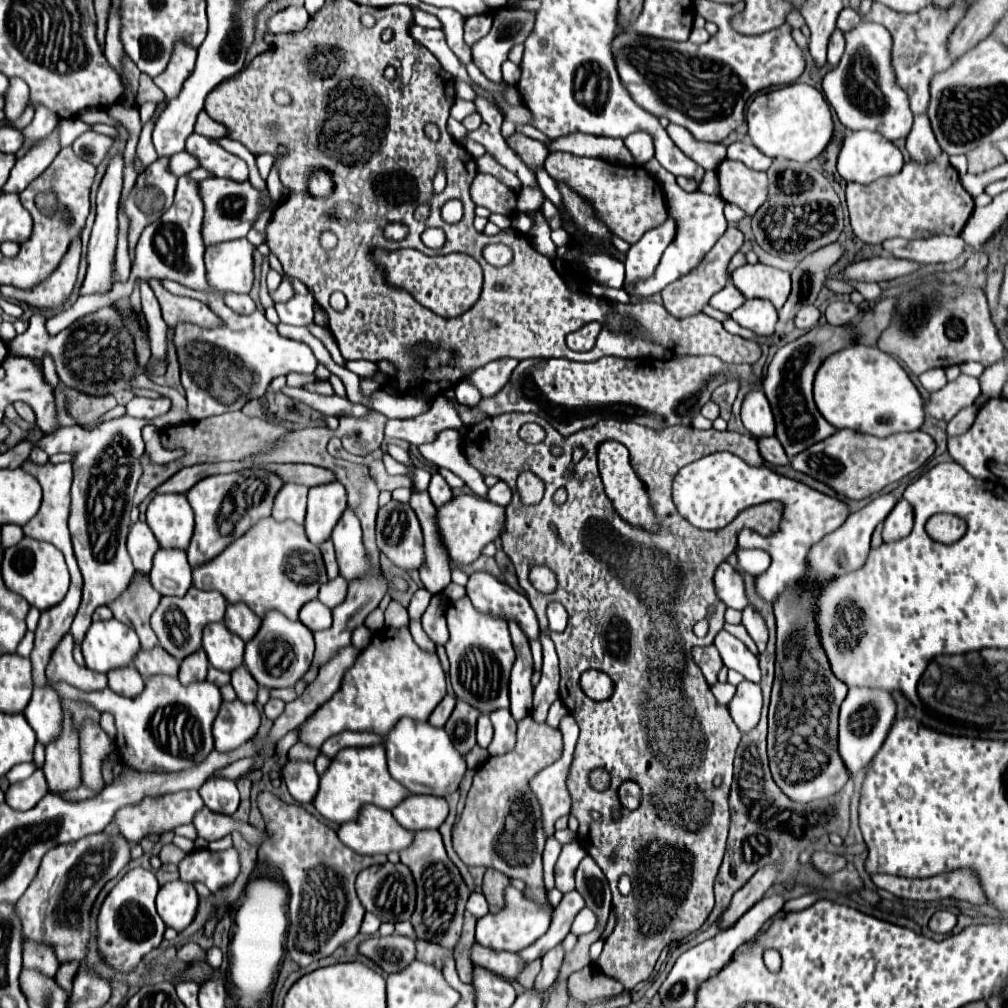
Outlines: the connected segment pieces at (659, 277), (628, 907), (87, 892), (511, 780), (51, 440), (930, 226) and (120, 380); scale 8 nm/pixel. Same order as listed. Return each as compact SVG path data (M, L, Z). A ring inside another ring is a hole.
M655 158L649 160L645 166L643 166L647 172L651 172L651 176L661 182L663 190L665 190L665 199L668 206L668 213L675 220L675 226L677 226L677 234L673 238L673 242L667 246L665 254L663 254L663 260L659 262L657 270L655 270L655 276L647 282L639 282L631 288L623 286L631 296L651 296L651 294L657 294L661 292L667 284L671 284L675 278L681 278L683 274L691 272L699 262L701 258L707 254L707 250L713 248L713 244L723 236L725 228L727 228L727 220L723 216L723 206L725 202L719 198L719 196L709 196L709 194L703 194L703 192L685 192L677 186L675 182L675 176L671 172L667 172Z
M511 412L485 418L469 426L463 438L463 454L467 462L473 468L477 468L483 476L497 476L499 480L507 482L513 490L513 500L505 508L507 520L505 530L501 534L503 550L507 552L515 566L515 572L519 574L519 584L527 592L527 598L537 614L539 628L549 634L557 648L561 668L559 698L569 708L571 716L575 716L581 728L575 758L567 778L567 788L573 798L571 814L579 820L577 842L583 844L583 850L599 864L599 868L603 868L603 874L607 876L613 892L613 912L617 916L617 924L611 936L605 938L605 946L597 960L597 966L603 974L623 980L623 986L627 990L647 980L657 964L661 950L667 944L683 940L691 932L699 930L713 908L713 880L725 854L725 840L729 830L727 798L733 776L735 748L741 740L741 732L739 728L735 728L735 722L731 720L727 708L719 706L715 696L711 694L701 670L691 660L691 648L709 646L717 632L723 628L723 612L727 606L715 596L713 572L735 550L737 534L741 532L741 528L749 526L757 530L761 536L771 536L779 530L783 518L781 502L765 502L759 506L745 508L737 514L737 518L731 524L727 524L721 530L699 530L693 524L689 524L677 512L671 500L671 484L679 468L713 452L731 452L751 466L759 466L765 462L759 454L757 440L743 436L739 432L697 430L693 426L669 426L663 430L653 430L639 426L635 422L599 420L595 426L571 434L569 438L563 438L547 420L539 418L533 412ZM525 422L537 422L547 434L545 440L539 444L523 442L517 432ZM605 440L617 440L625 444L627 450L633 454L631 464L637 478L645 484L649 504L659 524L657 532L649 534L643 528L625 522L615 512L613 502L607 498L597 468L597 448ZM553 444L563 446L563 454L559 458L549 454ZM577 446L585 448L585 456L575 466L575 476L569 478L567 468L571 466L571 454ZM521 470L531 470L543 478L545 496L539 504L525 506L521 502L515 484ZM559 486L567 490L567 500L563 504L555 504L553 500L553 494ZM537 564L545 564L553 570L557 578L555 592L537 592L529 582L529 570ZM553 600L561 602L569 612L569 624L563 630L563 634L551 632L547 626L545 608ZM703 618L709 620L709 632L705 638L697 638L693 634L693 626ZM589 668L605 672L613 680L611 698L597 702L583 694L579 686L579 676ZM595 768L605 768L611 776L611 786L603 792L595 790L589 782L589 774ZM715 776L721 776L723 780L719 788L713 786ZM625 780L637 782L643 790L643 802L637 810L619 808L617 788ZM591 810L601 812L603 820L595 822L591 818ZM617 810L621 812L621 818L613 816ZM611 852L617 852L615 862L611 862ZM621 874L629 874L631 878L633 890L629 896L621 896L617 890Z
M103 832L85 836L75 844L61 844L59 848L51 848L43 856L31 886L15 904L15 912L23 924L23 944L33 940L37 944L51 946L59 964L83 960L89 952L93 902L105 882L115 878L129 860L129 846L125 838L109 838Z
M525 716L517 722L517 744L511 752L501 756L491 756L475 774L471 790L467 794L465 808L453 826L453 848L459 854L459 858L467 866L485 866L495 868L511 878L521 878L527 882L525 894L533 900L545 900L543 890L543 870L541 870L541 854L545 846L545 830L543 830L543 816L541 816L541 804L531 790L529 782L549 764L559 760L559 754L563 752L563 736L559 728L551 728L547 722L539 724L531 716Z
M121 416L99 424L95 430L87 432L79 424L61 428L55 436L45 436L39 446L53 456L60 452L71 452L75 464L75 488L71 488L71 514L69 532L75 548L75 558L83 574L83 600L79 612L73 620L71 634L75 642L81 642L87 628L91 626L91 614L95 608L109 604L115 596L127 588L135 568L125 548L125 538L129 532L129 512L131 496L139 480L139 458L145 448L142 428L151 424L147 420ZM125 452L127 456L119 456Z
M947 154L939 160L933 160L931 164L915 164L907 162L899 176L877 180L875 184L847 184L847 208L851 218L853 234L865 242L865 244L883 244L891 238L905 238L905 240L917 240L917 238L931 238L937 234L957 236L963 230L963 224L973 212L973 198L971 194L961 186L957 170L949 164Z
M111 306L101 308L99 312L73 322L69 328L61 330L57 336L49 336L45 330L45 316L35 314L29 320L27 332L15 336L9 342L9 346L15 354L27 354L31 358L43 358L43 352L49 352L57 364L59 378L69 388L75 388L85 394L101 396L101 394L119 392L121 388L129 388L129 390L133 390L135 396L145 396L145 398L161 396L153 390L131 388L129 378L131 378L133 366L137 364L135 352L131 348L131 334L127 332L127 328L123 328L123 320L119 320L119 314Z

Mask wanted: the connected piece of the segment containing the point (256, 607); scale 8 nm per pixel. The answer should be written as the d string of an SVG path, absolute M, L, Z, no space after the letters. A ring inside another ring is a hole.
M271 516L263 518L249 532L231 542L219 556L209 560L207 564L195 566L193 586L199 590L217 590L229 604L243 602L261 618L269 610L279 610L289 620L297 620L301 606L317 598L321 582L297 584L285 574L285 562L295 550L317 552L317 546L307 540L303 526L295 522L277 522Z

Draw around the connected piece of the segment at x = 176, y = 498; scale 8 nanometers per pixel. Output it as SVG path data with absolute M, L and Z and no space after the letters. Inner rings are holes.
M157 494L147 508L147 524L161 548L187 550L193 536L193 510L185 494Z

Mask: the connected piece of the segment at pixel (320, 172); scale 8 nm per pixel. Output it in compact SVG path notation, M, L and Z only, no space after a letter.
M317 168L311 172L309 180L307 180L307 190L313 194L313 196L319 196L319 198L327 198L335 192L335 182L333 182L333 176L327 168Z

